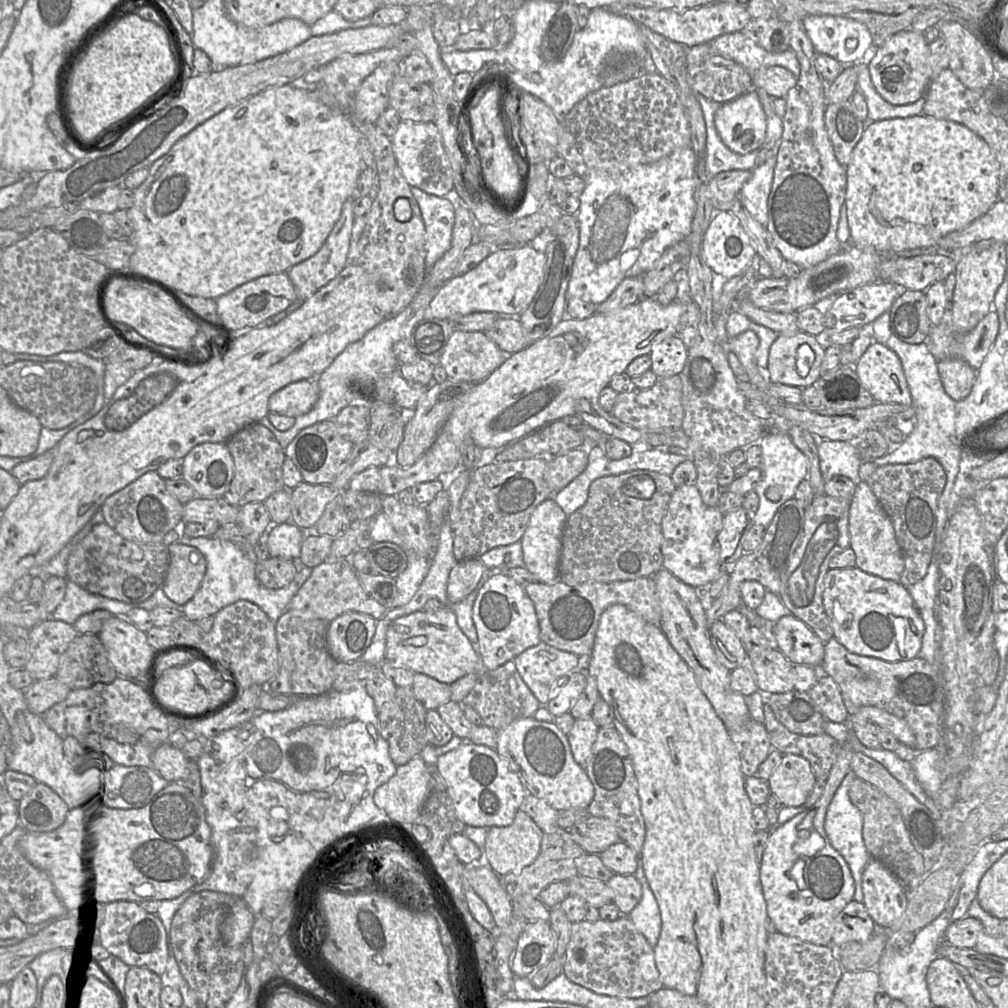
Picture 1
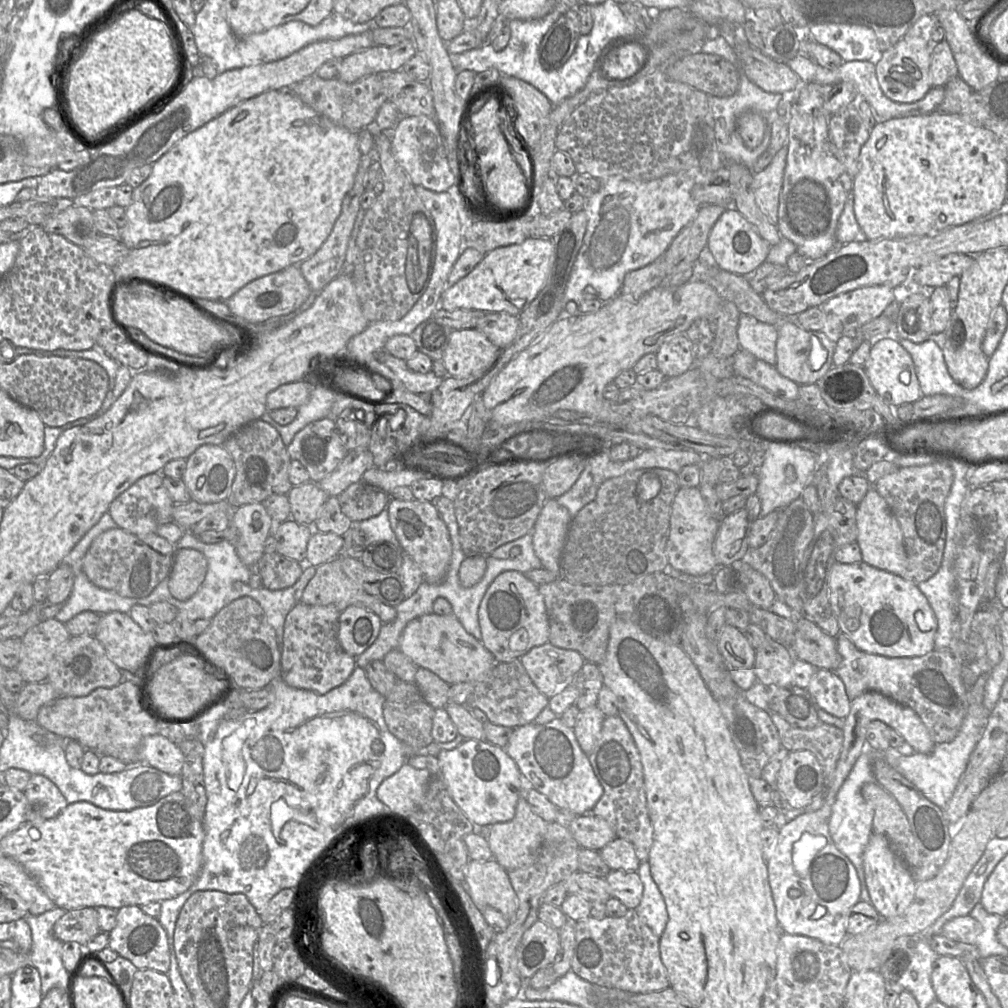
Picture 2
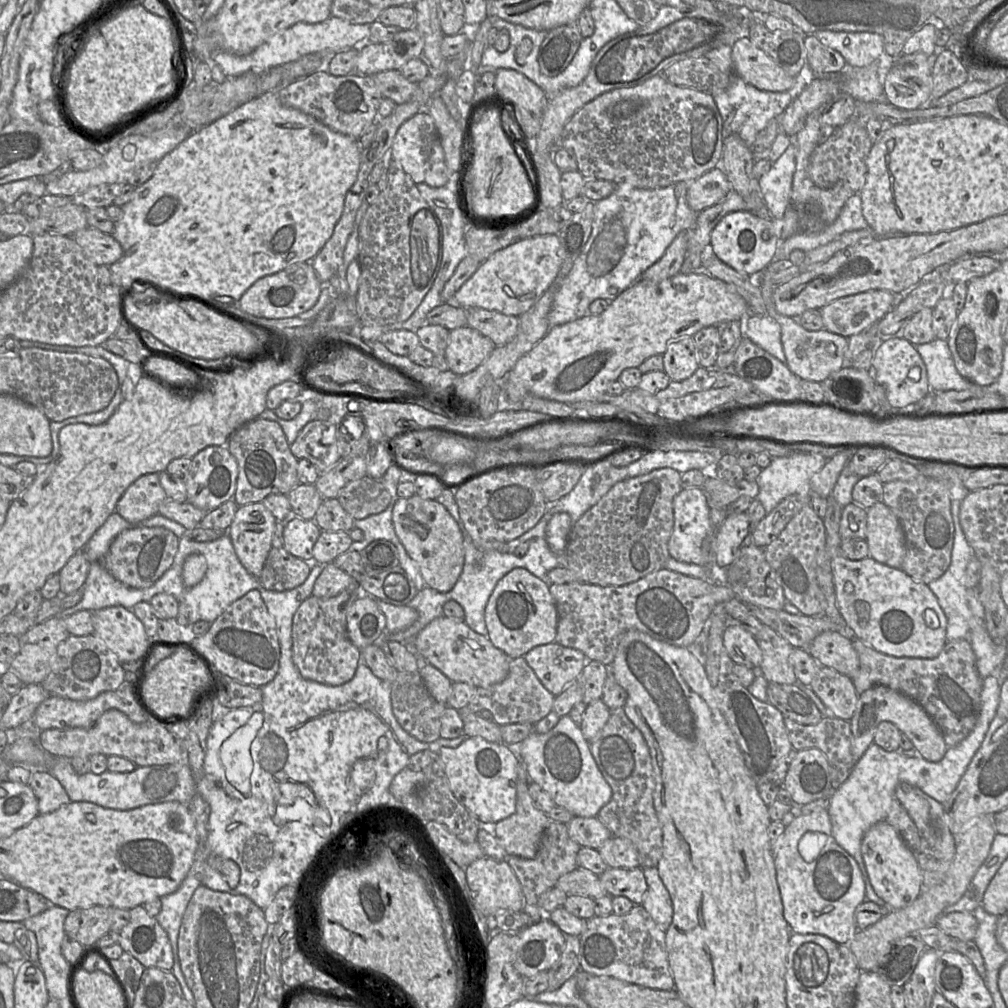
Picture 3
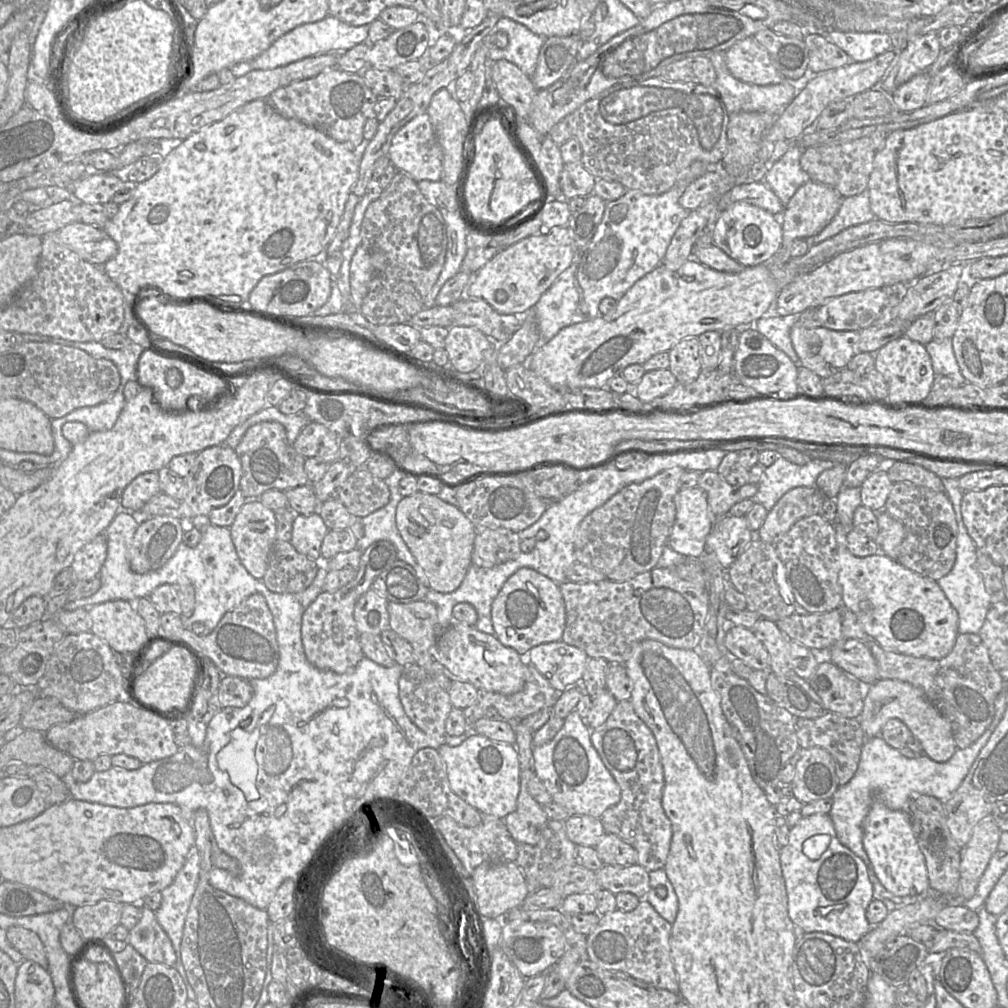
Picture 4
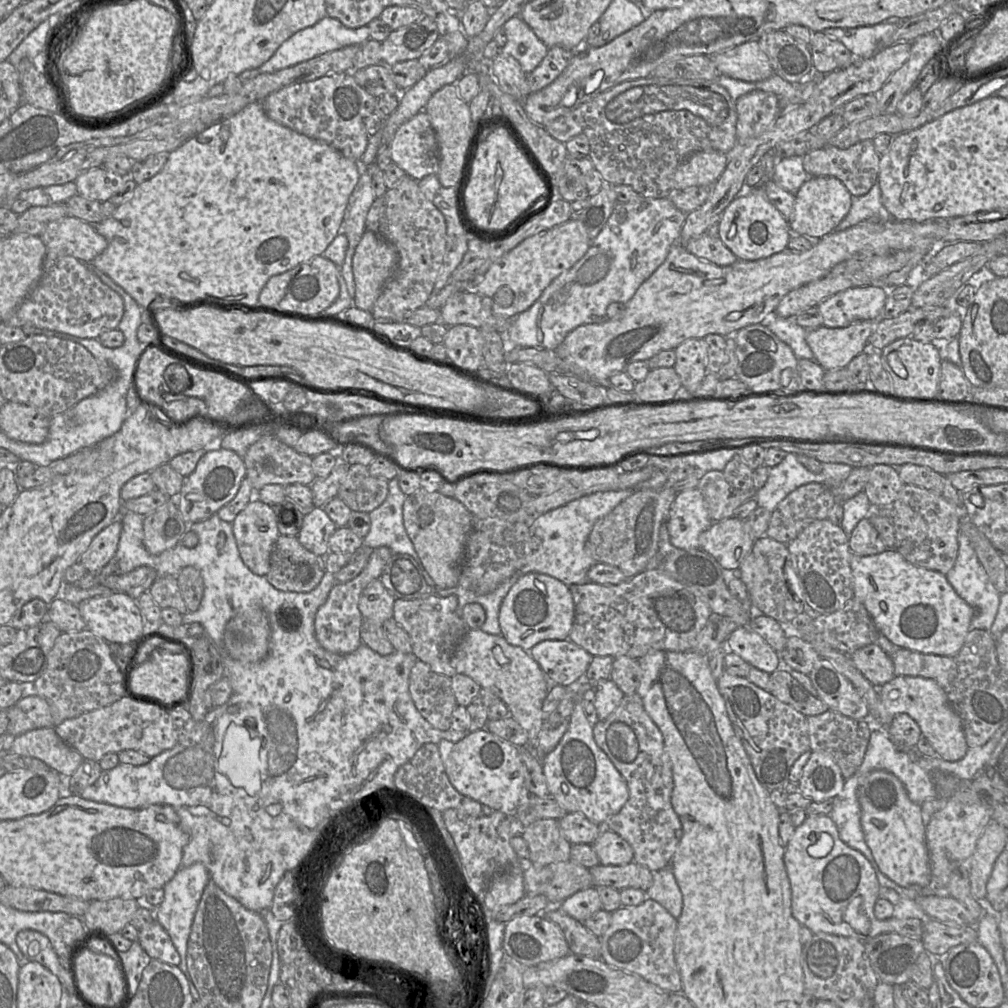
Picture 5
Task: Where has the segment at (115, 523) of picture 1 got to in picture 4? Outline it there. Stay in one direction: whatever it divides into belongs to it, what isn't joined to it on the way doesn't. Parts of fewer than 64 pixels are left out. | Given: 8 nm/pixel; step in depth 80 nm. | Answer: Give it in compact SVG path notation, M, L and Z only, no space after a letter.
M157 472L140 474L124 489L121 498L121 510L140 513L144 505L160 492Z

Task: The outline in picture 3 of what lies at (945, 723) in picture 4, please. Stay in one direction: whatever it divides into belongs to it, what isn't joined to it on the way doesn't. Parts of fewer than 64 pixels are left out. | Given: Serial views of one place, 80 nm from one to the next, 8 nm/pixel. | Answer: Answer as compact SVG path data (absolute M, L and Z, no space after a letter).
M876 685L859 695L855 712L849 720L852 732L852 756L857 762L873 743L877 726L882 721L893 723L913 743L921 756L930 761L940 761L947 749L943 736L926 711L913 699L884 685Z

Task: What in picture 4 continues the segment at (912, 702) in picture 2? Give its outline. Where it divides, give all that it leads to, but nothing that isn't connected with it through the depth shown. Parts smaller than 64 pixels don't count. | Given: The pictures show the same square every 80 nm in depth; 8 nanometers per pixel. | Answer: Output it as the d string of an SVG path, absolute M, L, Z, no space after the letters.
M959 633L951 652L941 659L891 652L873 639L863 642L876 660L878 680L896 679L922 689L929 702L950 722L957 749L969 747L991 724L995 699L1006 682L993 667L978 633Z

